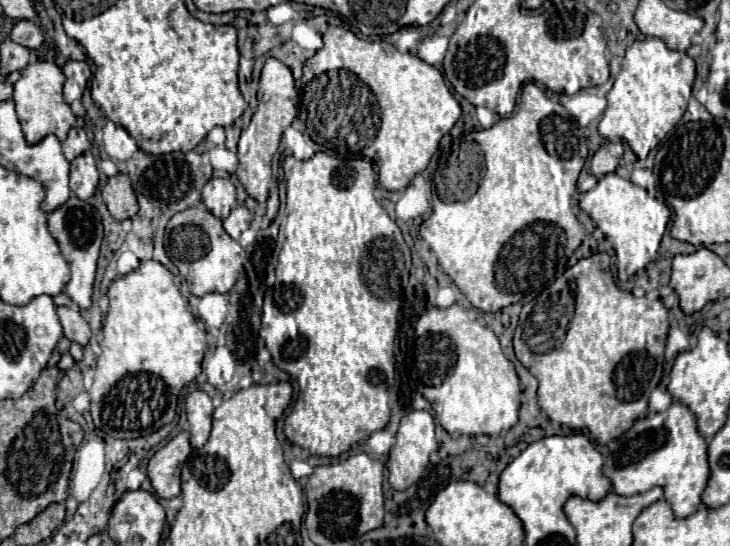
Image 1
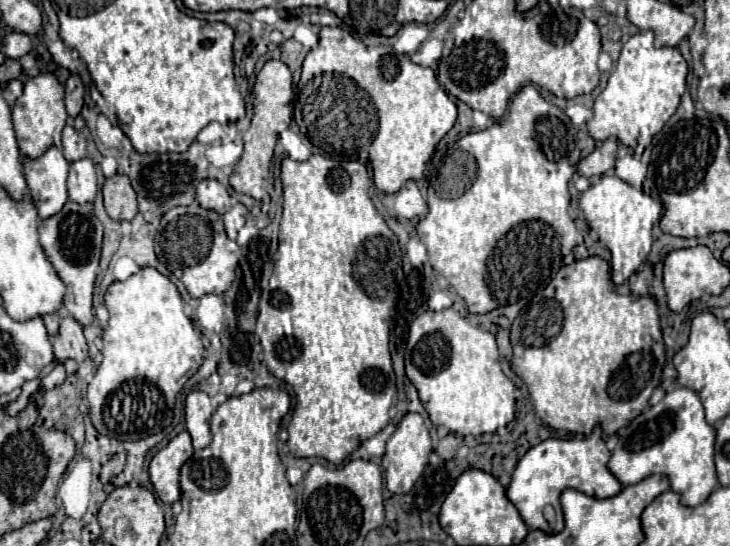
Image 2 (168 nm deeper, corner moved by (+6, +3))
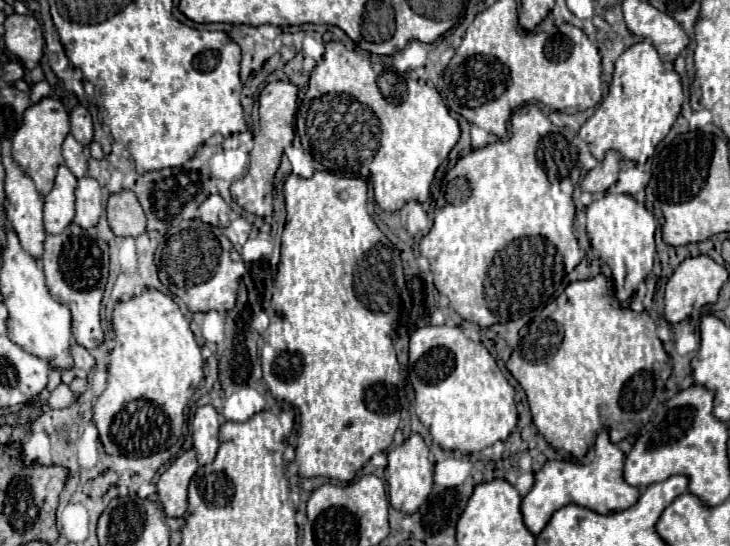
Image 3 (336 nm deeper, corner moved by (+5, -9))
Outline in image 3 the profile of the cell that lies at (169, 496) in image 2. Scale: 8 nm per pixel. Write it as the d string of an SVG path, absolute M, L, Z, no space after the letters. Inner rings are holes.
M195 450L183 452L161 476L157 482L157 496L163 504L167 516L183 516L187 512L187 486L191 476L197 472L199 464Z

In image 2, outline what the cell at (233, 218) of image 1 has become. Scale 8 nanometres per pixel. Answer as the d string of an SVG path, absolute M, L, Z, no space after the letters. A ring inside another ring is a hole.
M236 204L232 210L228 210L228 212L224 212L224 214L220 215L222 215L222 220L224 220L224 226L226 226L226 234L228 234L228 238L230 238L230 240L236 240L236 232L244 226L246 216L248 216L246 206Z

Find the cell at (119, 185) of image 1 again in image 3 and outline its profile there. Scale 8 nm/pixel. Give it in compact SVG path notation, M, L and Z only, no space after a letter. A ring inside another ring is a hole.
M131 190L109 196L107 220L117 236L139 236L145 232L145 212Z

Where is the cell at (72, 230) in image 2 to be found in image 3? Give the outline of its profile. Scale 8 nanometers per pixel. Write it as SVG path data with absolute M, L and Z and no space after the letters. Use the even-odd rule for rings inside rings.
M69 224L61 234L47 234L45 248L41 254L41 264L47 276L47 286L51 296L69 306L73 316L73 338L87 350L97 348L103 342L103 330L99 326L99 308L103 298L103 288L107 282L109 270L109 248L95 232L95 238L89 230Z

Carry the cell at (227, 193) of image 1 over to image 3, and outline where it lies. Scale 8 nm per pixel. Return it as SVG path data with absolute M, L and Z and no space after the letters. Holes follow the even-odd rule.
M211 194L211 196L201 204L197 216L199 216L203 222L211 224L211 226L221 226L221 228L225 228L225 226L229 226L229 222L231 222L231 220L229 220L231 208L225 204L225 200L223 200L219 194Z

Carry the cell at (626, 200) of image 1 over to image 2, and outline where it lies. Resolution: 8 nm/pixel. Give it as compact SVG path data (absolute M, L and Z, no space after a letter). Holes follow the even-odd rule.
M602 176L586 192L580 194L578 204L584 212L588 226L610 250L612 281L616 286L624 284L650 254L650 246L653 244L652 229L662 214L660 200L632 188L618 176Z

